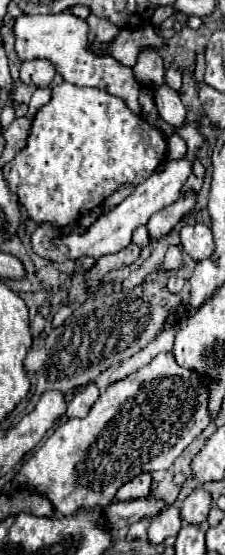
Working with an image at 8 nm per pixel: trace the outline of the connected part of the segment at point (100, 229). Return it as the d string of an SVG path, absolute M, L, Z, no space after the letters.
M140 89L140 105L144 115L148 115L148 123L152 123L154 127L160 127L166 133L178 133L186 143L188 143L188 155L180 161L168 161L166 169L160 173L152 173L144 183L136 185L136 189L132 191L132 195L128 195L120 205L116 205L112 211L100 215L84 233L78 231L78 223L70 223L68 227L56 227L52 223L40 223L34 233L32 233L32 251L40 257L46 257L50 261L68 261L68 259L80 259L80 257L92 257L92 259L100 259L108 253L116 253L120 249L124 249L130 241L132 241L132 233L140 227L146 225L148 219L172 205L174 201L180 199L180 189L184 185L184 181L188 179L190 171L192 171L192 161L196 159L196 149L202 145L202 135L198 131L198 123L190 123L184 127L170 127L166 125L160 117L158 117L158 109L154 105L154 95L150 89Z

